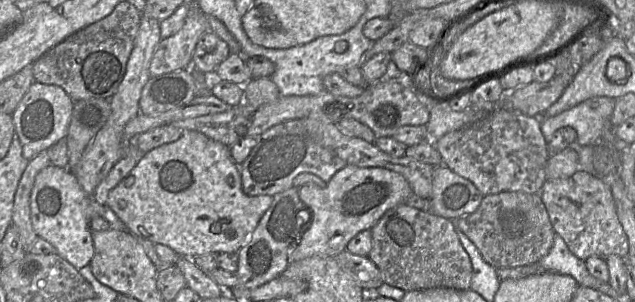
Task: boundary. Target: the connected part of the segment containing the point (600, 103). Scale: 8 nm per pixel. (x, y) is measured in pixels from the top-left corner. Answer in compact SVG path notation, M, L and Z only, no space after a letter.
M605 96L593 97L558 115L542 117L540 120L540 127L548 147L549 156L549 144L553 135L563 127L572 127L577 132L577 143L570 143L569 145L571 145L578 154L580 169L583 169L590 174L595 174L593 165L593 145L601 139L604 125L610 120L615 105L616 99L614 98Z

